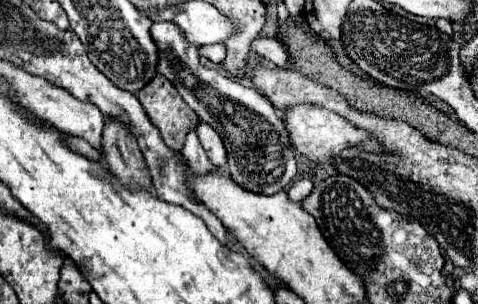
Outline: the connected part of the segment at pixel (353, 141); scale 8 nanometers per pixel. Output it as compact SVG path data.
M309 103L289 107L283 115L283 123L289 133L291 145L309 161L319 163L319 167L333 163L335 157L345 147L357 147L367 153L381 153L381 149L383 149L383 145L373 135L369 135L369 131L355 127L351 121L343 119L341 115L335 115L333 111L329 111L325 107L317 107L317 105L309 105Z

